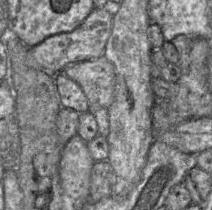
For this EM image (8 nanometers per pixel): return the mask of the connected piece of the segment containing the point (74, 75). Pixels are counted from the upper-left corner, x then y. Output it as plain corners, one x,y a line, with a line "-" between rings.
103,55
96,59
74,63
62,71
82,89
91,108
107,108
114,88
114,66

